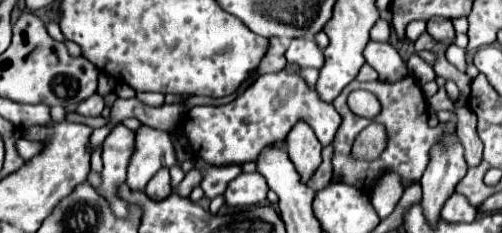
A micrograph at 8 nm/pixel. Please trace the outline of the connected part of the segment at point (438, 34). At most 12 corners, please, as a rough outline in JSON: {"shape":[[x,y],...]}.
{"shape":[[432,17],[428,33],[440,43],[454,41],[452,21]]}

